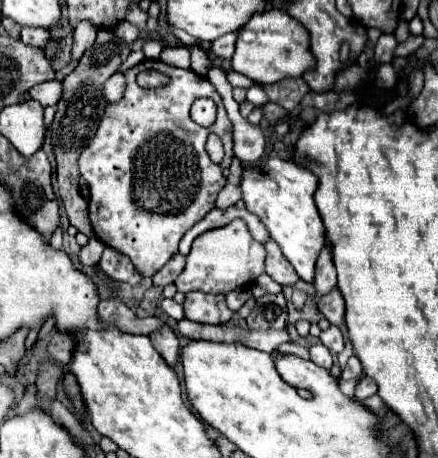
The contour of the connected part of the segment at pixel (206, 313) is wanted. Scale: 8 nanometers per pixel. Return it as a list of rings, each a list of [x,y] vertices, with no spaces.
[[[193,291],[185,297],[183,303],[185,317],[199,323],[221,325],[231,319],[231,309],[225,305],[225,295],[205,295],[201,291]]]

